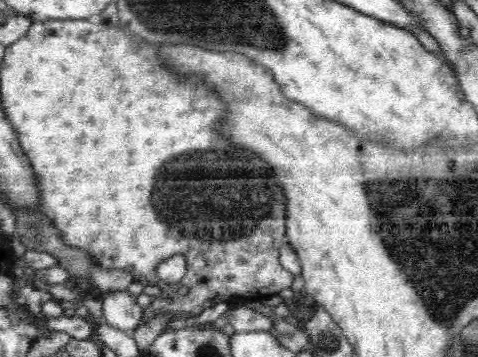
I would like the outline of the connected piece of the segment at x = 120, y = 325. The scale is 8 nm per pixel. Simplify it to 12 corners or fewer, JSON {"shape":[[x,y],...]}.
{"shape":[[127,290],[107,292],[102,315],[111,326],[134,331],[144,316]]}

